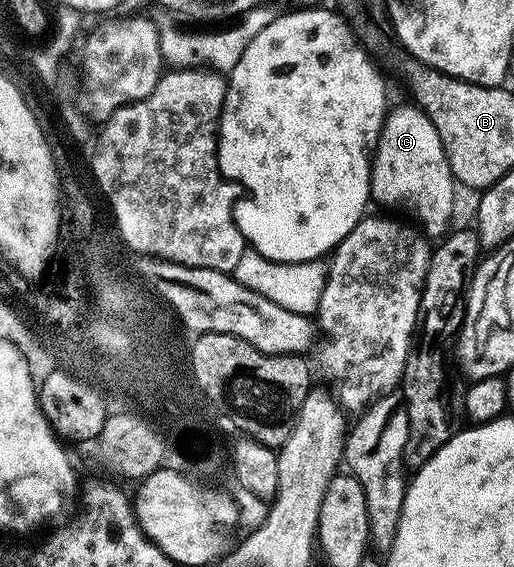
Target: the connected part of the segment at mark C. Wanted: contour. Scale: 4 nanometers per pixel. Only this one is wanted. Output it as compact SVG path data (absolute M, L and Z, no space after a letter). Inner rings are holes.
M392 106L388 110L371 160L371 197L383 206L380 208L402 213L418 224L428 240L438 241L448 234L447 222L455 211L457 184L449 169L441 137L437 137L437 129L433 129L433 121L429 121L419 106L410 106Z

